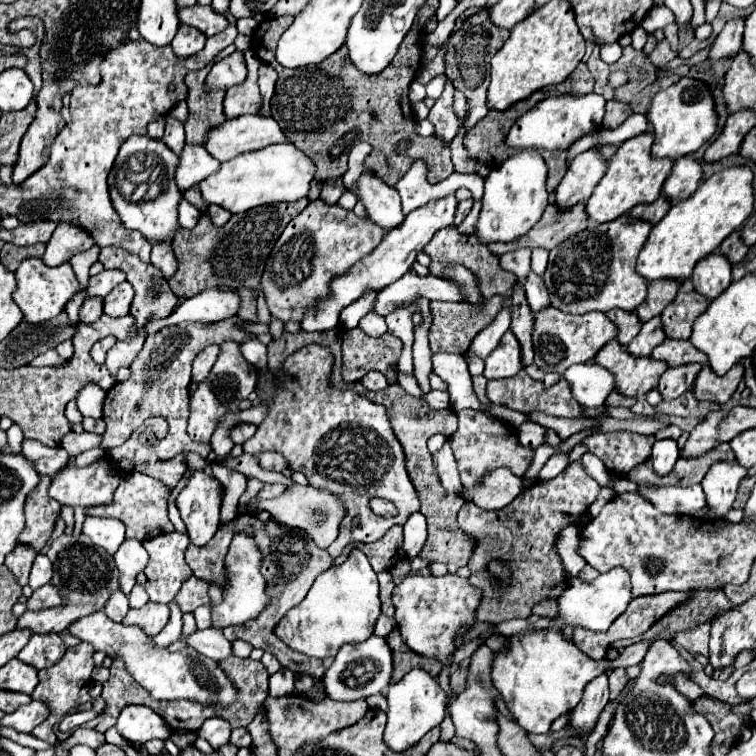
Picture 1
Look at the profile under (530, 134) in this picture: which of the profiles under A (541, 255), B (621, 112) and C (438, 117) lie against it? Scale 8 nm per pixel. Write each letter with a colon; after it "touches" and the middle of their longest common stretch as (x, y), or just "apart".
A: apart
B: touches (603, 115)
C: apart

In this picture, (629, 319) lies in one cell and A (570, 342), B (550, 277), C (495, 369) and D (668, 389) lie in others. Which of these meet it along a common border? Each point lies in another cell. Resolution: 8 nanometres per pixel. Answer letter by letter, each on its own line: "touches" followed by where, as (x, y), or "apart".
A: touches (612, 323)
B: touches (620, 309)
C: apart
D: apart

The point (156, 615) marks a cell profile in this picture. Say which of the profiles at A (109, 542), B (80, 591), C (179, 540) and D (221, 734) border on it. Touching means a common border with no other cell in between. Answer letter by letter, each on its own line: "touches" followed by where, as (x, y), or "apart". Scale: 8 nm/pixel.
A: apart
B: apart
C: touches (158, 602)
D: apart

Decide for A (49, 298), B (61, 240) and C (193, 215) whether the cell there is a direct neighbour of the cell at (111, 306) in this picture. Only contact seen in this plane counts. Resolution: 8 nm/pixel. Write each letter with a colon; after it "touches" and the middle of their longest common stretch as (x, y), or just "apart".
A: apart
B: apart
C: apart

